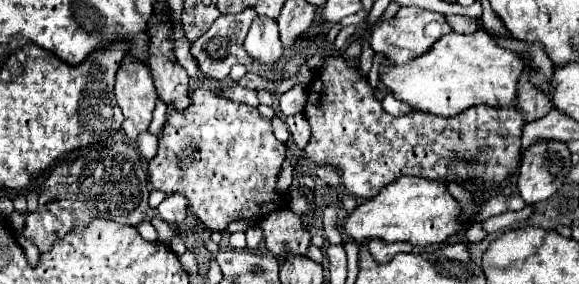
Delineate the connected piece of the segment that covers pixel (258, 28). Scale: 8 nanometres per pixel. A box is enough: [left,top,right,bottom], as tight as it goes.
[244,17,282,63]

